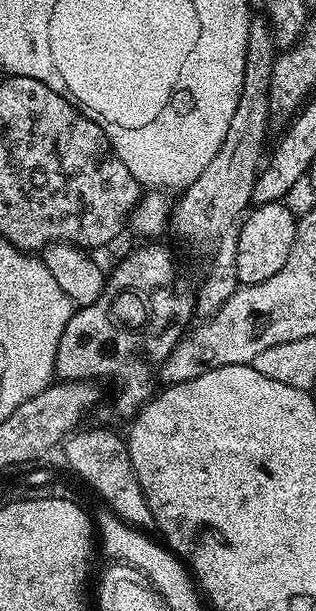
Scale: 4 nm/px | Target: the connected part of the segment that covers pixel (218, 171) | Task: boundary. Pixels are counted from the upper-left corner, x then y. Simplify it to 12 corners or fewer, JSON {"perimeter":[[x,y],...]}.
{"perimeter":[[253,17],[238,108],[214,160],[175,199],[170,226],[204,246],[194,306],[238,288],[238,232],[253,205],[278,53]]}

